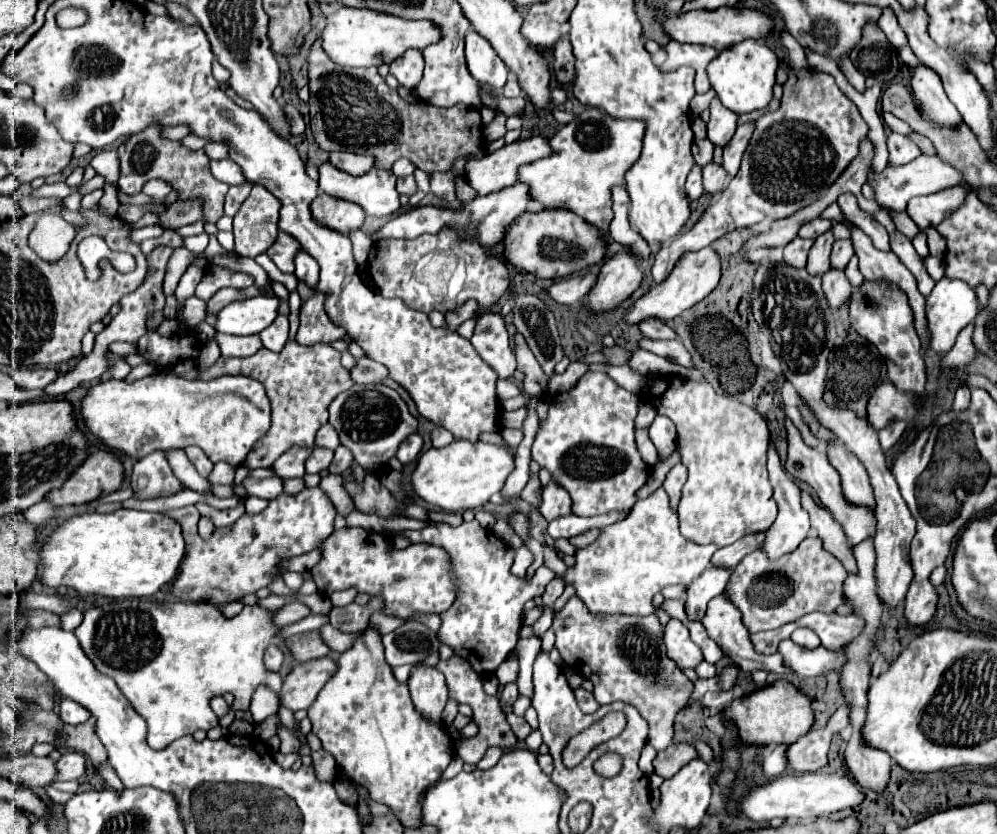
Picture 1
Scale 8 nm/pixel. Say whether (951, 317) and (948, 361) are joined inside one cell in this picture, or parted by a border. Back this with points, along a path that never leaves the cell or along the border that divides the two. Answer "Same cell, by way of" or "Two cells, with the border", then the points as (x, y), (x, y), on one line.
Two cells, with the border (942, 357), (955, 346), (958, 334), (968, 324), (974, 322)

